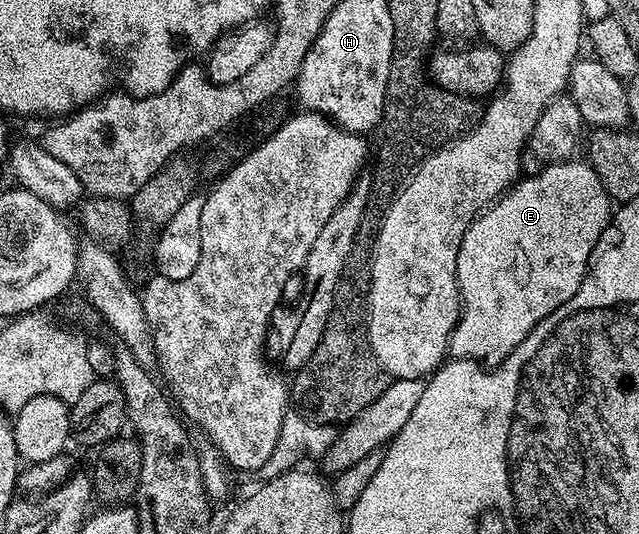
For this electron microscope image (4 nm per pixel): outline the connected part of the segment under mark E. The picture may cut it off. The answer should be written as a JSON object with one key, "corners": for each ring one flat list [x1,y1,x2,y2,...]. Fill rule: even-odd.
{"corners":[[571,159,543,164,542,170,531,177,523,176,514,182,493,205,483,210,474,222,464,231,464,239,460,243,460,251,456,255,456,279,458,280,458,296,460,298,460,312,458,322,450,336,449,356,456,361,477,361,486,367,498,365,520,343,524,343,527,335,536,328,556,307,568,303,576,291,580,291,580,283,586,278,586,271,590,267,590,257,606,226,610,224,612,216,612,200,606,194,604,184,593,167,585,160]]}

